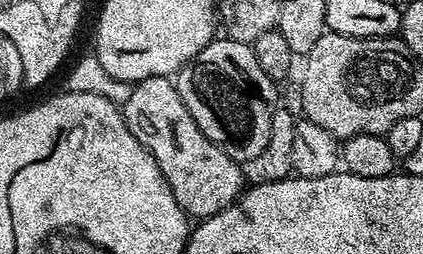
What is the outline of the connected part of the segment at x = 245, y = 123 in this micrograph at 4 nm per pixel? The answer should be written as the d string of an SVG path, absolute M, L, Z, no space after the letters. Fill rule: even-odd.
M215 38L176 73L178 93L198 129L228 158L257 161L268 142L272 114L279 105L277 83L256 62L253 47L239 40Z

